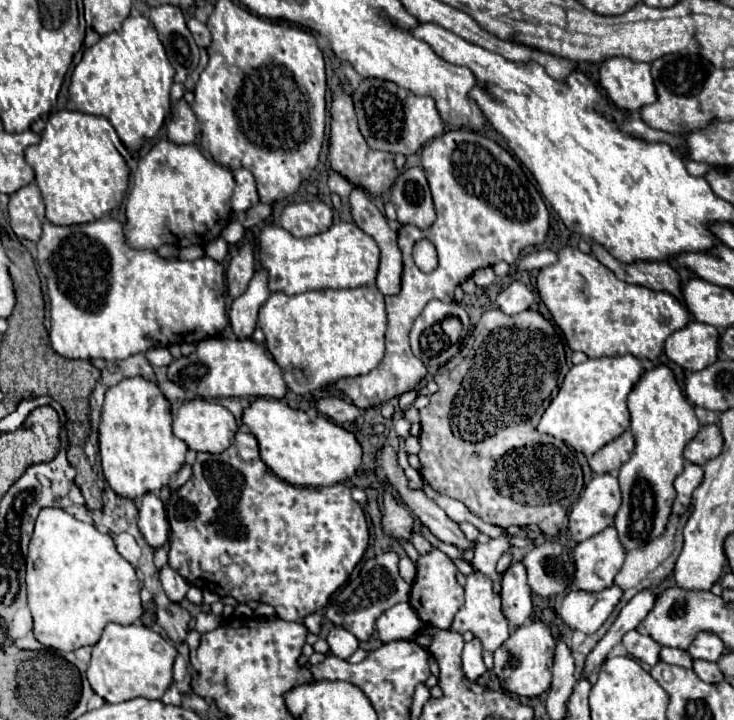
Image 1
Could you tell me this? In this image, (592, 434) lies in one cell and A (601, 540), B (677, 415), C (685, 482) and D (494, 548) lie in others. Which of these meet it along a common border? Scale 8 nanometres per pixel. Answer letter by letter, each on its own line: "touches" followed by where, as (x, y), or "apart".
A: apart
B: touches (626, 398)
C: apart
D: apart

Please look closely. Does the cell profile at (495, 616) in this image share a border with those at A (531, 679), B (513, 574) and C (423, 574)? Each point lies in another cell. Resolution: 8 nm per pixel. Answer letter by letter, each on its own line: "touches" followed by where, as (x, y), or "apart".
A: touches (498, 648)
B: touches (503, 613)
C: touches (459, 607)

